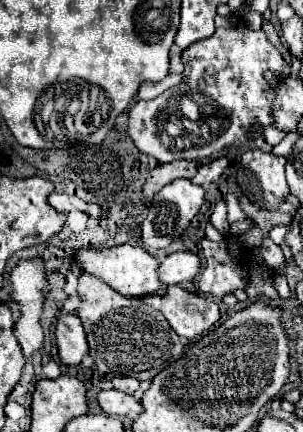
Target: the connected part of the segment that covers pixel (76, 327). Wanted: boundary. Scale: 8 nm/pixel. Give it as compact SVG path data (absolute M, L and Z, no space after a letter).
M60 314L56 322L56 342L60 360L66 366L78 366L88 354L88 342L82 322L76 314Z

